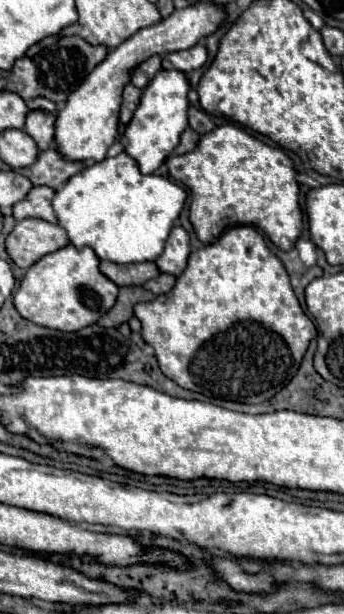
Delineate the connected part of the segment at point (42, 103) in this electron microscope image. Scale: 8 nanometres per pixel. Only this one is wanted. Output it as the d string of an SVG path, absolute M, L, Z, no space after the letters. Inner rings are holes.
M36 97L36 99L32 99L32 101L28 101L28 109L42 109L42 111L50 111L50 113L54 113L56 111L56 105L50 101L50 99L46 99L46 97Z

